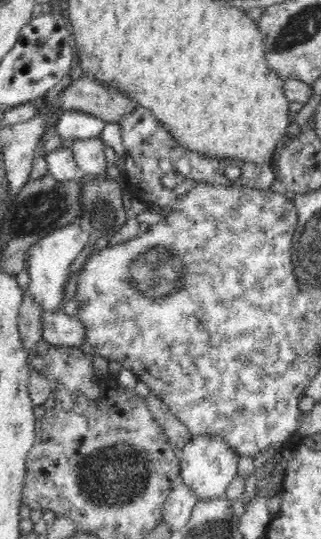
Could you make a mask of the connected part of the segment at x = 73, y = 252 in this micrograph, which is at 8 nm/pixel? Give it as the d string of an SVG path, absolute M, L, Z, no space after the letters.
M79 222L66 224L62 228L56 228L54 232L50 232L48 236L44 236L40 242L32 244L28 250L28 262L26 262L30 275L30 284L28 284L28 294L36 300L37 304L43 311L57 312L63 310L64 288L68 284L70 274L72 274L72 264L76 262L76 258L84 252L86 244L90 240L90 235L79 225Z

